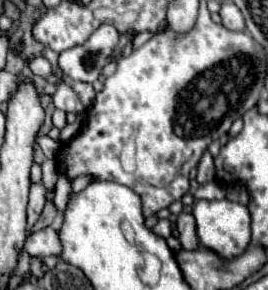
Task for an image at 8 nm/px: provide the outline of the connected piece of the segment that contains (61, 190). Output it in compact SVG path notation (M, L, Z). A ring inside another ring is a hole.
M63 173L63 175L59 177L59 181L57 181L55 197L53 197L53 201L55 201L57 209L59 209L59 213L65 209L67 199L69 199L69 193L71 193L71 179L69 179L69 177L65 177L65 173Z

